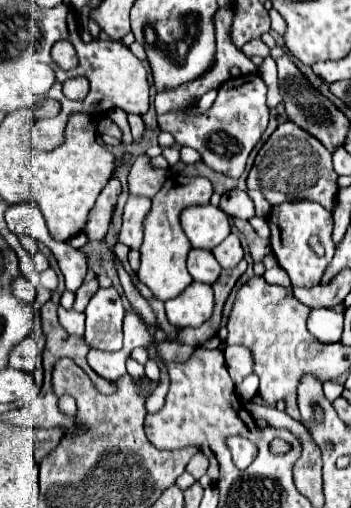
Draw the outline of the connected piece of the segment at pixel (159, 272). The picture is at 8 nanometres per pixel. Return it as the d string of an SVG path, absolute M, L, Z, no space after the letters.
M172 174L164 188L152 198L152 208L144 218L144 242L140 246L140 270L138 278L152 290L158 300L176 298L190 282L192 276L186 270L186 256L190 252L190 240L180 226L180 212L192 204L208 204L212 196L212 184L208 178L188 178Z

